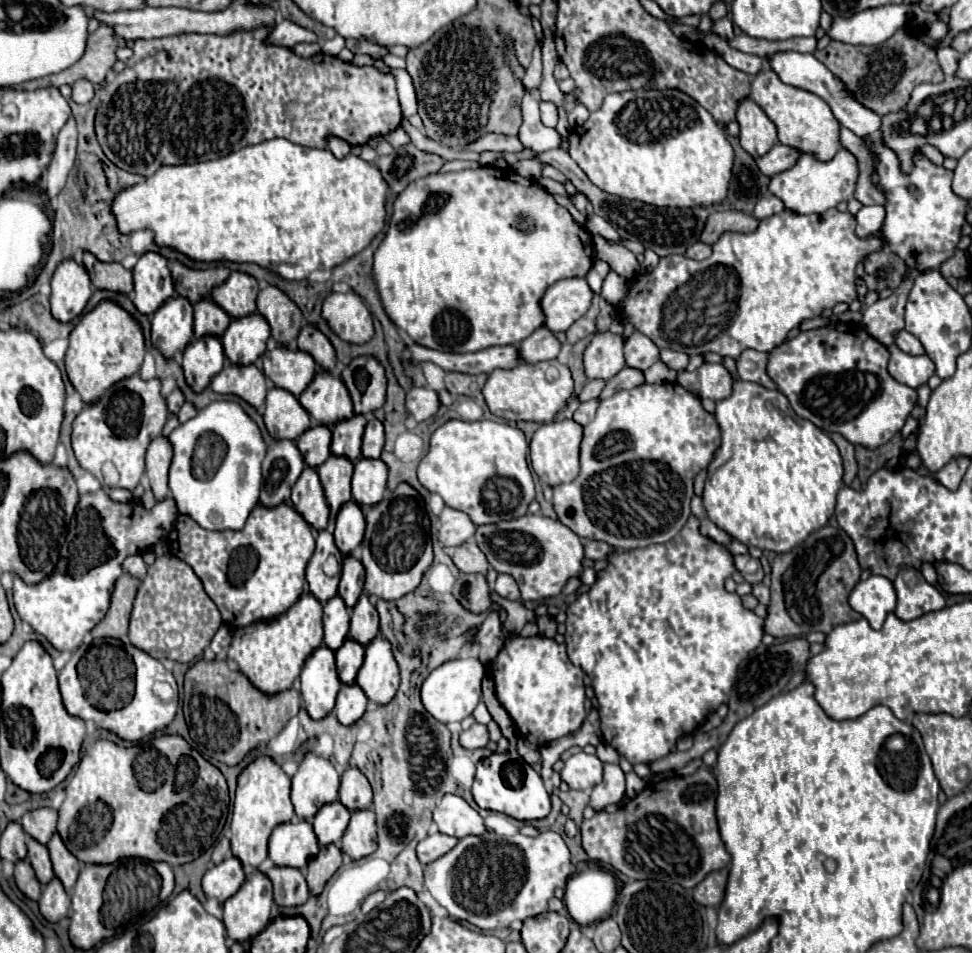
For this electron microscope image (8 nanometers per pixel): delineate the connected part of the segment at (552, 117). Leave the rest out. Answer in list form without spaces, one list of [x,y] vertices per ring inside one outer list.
[[[540,102],[540,116],[542,116],[544,126],[554,128],[556,122],[558,122],[558,108],[556,108],[556,104],[554,102]]]

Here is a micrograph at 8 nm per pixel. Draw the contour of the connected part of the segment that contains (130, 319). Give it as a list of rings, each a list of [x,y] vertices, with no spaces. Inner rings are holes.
[[[100,300],[70,332],[66,372],[84,402],[96,402],[114,382],[140,370],[146,346],[138,320],[112,300]]]

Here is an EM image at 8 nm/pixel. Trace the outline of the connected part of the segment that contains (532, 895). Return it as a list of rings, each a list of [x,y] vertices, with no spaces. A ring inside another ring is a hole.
[[[544,830],[534,838],[514,834],[508,840],[498,836],[496,832],[486,832],[484,836],[468,836],[458,840],[458,844],[450,852],[424,866],[424,886],[456,920],[466,920],[480,930],[494,930],[508,928],[514,920],[522,922],[530,916],[546,912],[548,900],[554,896],[554,890],[558,886],[566,886],[566,880],[572,872],[574,866],[570,862],[568,846],[554,830]]]

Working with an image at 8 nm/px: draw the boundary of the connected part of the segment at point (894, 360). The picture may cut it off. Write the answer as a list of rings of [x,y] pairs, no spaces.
[[[896,344],[888,346],[888,352],[890,352],[890,362],[888,362],[890,376],[910,388],[926,384],[928,378],[934,374],[934,362],[926,354],[922,356],[906,354]]]

